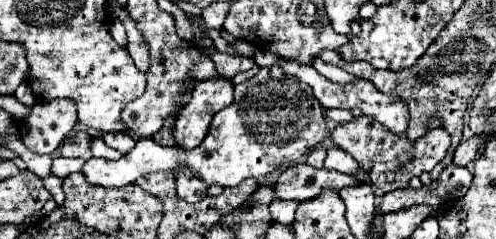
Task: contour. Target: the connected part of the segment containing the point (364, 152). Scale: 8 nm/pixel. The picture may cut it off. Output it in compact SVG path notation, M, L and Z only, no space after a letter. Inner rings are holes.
M359 116L351 122L339 124L333 130L331 140L341 150L349 152L359 162L359 166L369 174L371 184L375 184L383 192L397 190L397 188L407 188L409 180L413 176L421 176L421 172L431 172L433 166L445 158L447 148L449 148L449 136L443 128L429 130L427 136L423 136L415 144L411 144L405 134L397 136L369 116Z

